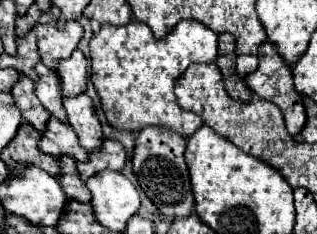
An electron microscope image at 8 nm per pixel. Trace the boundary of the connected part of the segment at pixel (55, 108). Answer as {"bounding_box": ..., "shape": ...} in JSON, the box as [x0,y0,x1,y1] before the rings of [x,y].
{"bounding_box":[36,63,66,121],"shape":[[[44,63],[36,65],[36,73],[40,75],[40,81],[36,83],[36,95],[40,99],[40,103],[44,103],[44,107],[50,111],[50,115],[54,115],[60,121],[66,121],[66,109],[62,105],[62,87],[58,81],[56,71],[48,69]]]}

